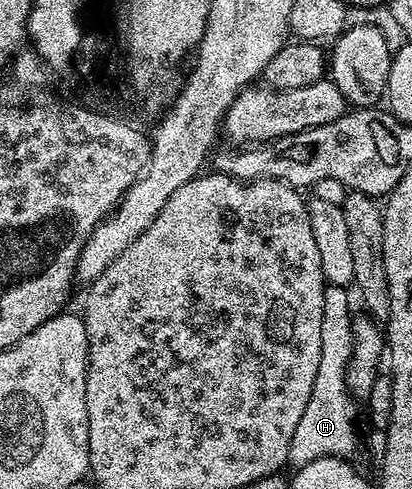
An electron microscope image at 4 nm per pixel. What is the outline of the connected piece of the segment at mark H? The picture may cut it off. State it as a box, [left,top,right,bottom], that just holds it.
[288,286,361,468]

